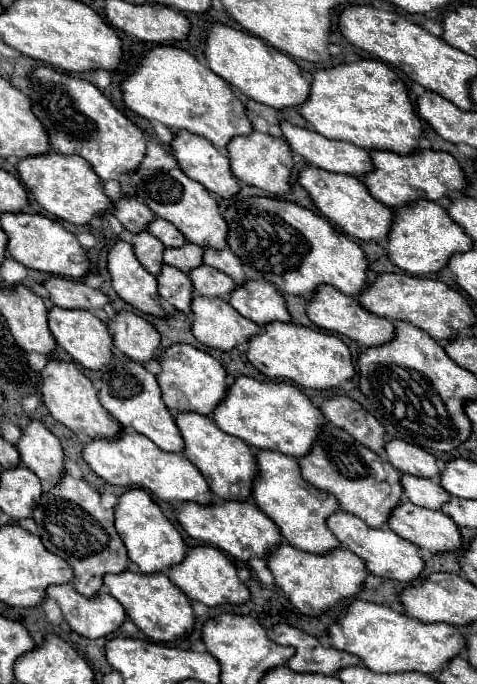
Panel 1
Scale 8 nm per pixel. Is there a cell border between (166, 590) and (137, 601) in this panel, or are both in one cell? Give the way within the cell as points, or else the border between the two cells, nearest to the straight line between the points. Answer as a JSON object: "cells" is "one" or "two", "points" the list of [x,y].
{"cells":"one","points":[[141,609]]}

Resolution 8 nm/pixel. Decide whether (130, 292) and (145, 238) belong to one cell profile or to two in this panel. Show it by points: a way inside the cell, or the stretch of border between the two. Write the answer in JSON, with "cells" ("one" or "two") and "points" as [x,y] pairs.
{"cells":"two","points":[[132,244],[137,260],[139,260],[139,262],[145,267],[145,270],[147,270],[147,272],[156,275]]}

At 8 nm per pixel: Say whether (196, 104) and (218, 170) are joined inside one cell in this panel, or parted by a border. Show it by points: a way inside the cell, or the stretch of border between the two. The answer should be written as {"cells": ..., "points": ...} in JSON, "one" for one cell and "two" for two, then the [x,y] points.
{"cells":"two","points":[[175,132],[188,130],[197,136],[206,138],[215,148],[225,150]]}

